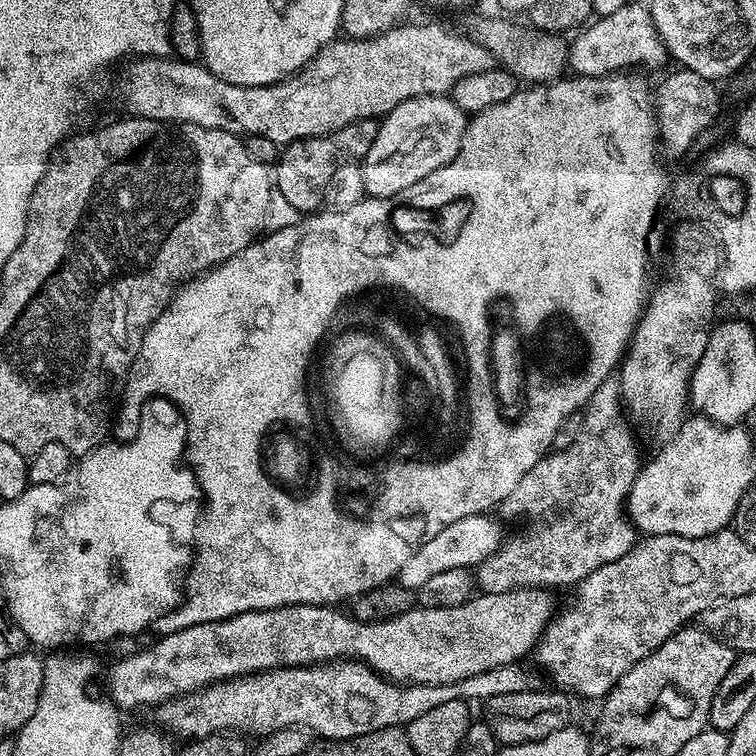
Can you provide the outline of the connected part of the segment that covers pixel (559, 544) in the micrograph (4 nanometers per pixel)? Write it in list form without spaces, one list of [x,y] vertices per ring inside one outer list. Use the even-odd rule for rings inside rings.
[[[609,378],[604,381],[602,386],[598,386],[598,390],[591,396],[586,407],[583,409],[582,417],[583,416],[584,421],[580,424],[580,433],[578,433],[565,448],[557,447],[555,450],[549,451],[534,465],[534,467],[530,470],[526,470],[526,474],[522,474],[522,482],[518,482],[518,486],[514,486],[514,490],[510,490],[510,494],[505,498],[503,504],[499,505],[498,512],[501,512],[504,516],[521,516],[521,518],[528,523],[528,529],[526,529],[521,536],[512,536],[509,540],[507,537],[507,539],[501,543],[499,550],[490,558],[486,558],[475,569],[474,584],[481,593],[489,592],[490,594],[502,594],[503,592],[509,592],[515,588],[546,588],[549,590],[557,590],[556,588],[560,587],[562,584],[575,586],[590,574],[594,574],[594,570],[598,570],[598,566],[606,566],[606,562],[614,562],[614,558],[622,558],[622,554],[626,554],[630,551],[633,544],[636,543],[638,533],[635,526],[626,515],[626,505],[628,503],[630,490],[634,486],[636,476],[642,467],[642,459],[640,460],[640,452],[636,449],[636,440],[632,437],[631,430],[628,429],[629,421],[626,419],[626,412],[622,407],[620,385],[615,379]]]

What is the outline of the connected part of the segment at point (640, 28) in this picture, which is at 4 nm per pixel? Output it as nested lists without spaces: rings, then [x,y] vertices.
[[[629,2],[614,14],[593,19],[579,29],[568,44],[570,68],[576,76],[607,76],[621,70],[648,70],[669,63],[668,47],[654,26],[651,7],[647,3]]]

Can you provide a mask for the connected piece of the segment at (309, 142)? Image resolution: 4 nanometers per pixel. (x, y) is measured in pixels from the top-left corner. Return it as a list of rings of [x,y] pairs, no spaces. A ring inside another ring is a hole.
[[[379,119],[359,120],[358,122],[350,122],[350,126],[342,126],[342,130],[334,130],[325,136],[302,138],[283,145],[279,159],[274,164],[274,188],[282,193],[295,210],[303,214],[315,213],[324,204],[326,186],[330,186],[330,178],[334,178],[338,166],[363,161],[364,155],[370,150],[370,146],[374,146],[374,138],[378,138],[380,126],[381,121]]]

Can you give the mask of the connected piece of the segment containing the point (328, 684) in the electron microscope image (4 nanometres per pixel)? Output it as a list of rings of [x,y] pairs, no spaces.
[[[347,658],[343,660],[334,660],[326,664],[304,664],[300,668],[271,668],[265,672],[252,672],[249,676],[235,676],[233,680],[223,680],[217,684],[211,684],[205,688],[199,688],[196,692],[187,692],[184,696],[176,696],[172,700],[166,701],[155,709],[157,725],[162,726],[163,731],[171,734],[173,737],[179,738],[184,736],[185,741],[201,740],[207,736],[212,736],[216,732],[230,732],[233,734],[249,734],[253,732],[256,738],[263,737],[265,734],[274,730],[282,730],[286,726],[302,726],[308,732],[312,733],[313,737],[319,738],[324,742],[333,740],[349,740],[350,738],[358,738],[362,734],[370,734],[374,730],[386,730],[387,728],[398,728],[406,726],[410,722],[414,722],[414,718],[422,718],[422,714],[426,714],[426,710],[434,710],[434,706],[442,706],[442,702],[454,702],[455,700],[466,700],[469,702],[486,702],[490,697],[498,694],[510,694],[511,692],[526,692],[533,687],[532,680],[526,673],[516,664],[508,664],[505,668],[495,668],[486,674],[478,674],[474,678],[466,678],[459,680],[453,684],[397,684],[395,680],[387,679],[374,671],[366,664],[359,663]]]

